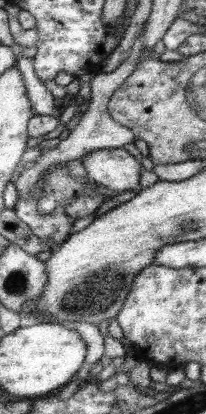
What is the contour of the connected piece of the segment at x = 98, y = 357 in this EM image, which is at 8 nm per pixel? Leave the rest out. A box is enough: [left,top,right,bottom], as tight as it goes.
[60,322,104,384]

